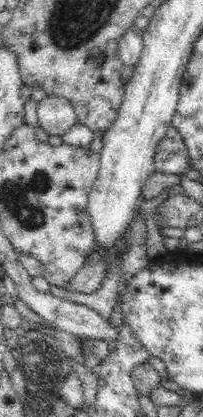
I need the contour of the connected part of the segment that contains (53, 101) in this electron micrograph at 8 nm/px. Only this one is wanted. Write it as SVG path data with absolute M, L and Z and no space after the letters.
M46 95L37 106L38 126L49 136L66 134L76 124L76 113L72 104L64 98Z

